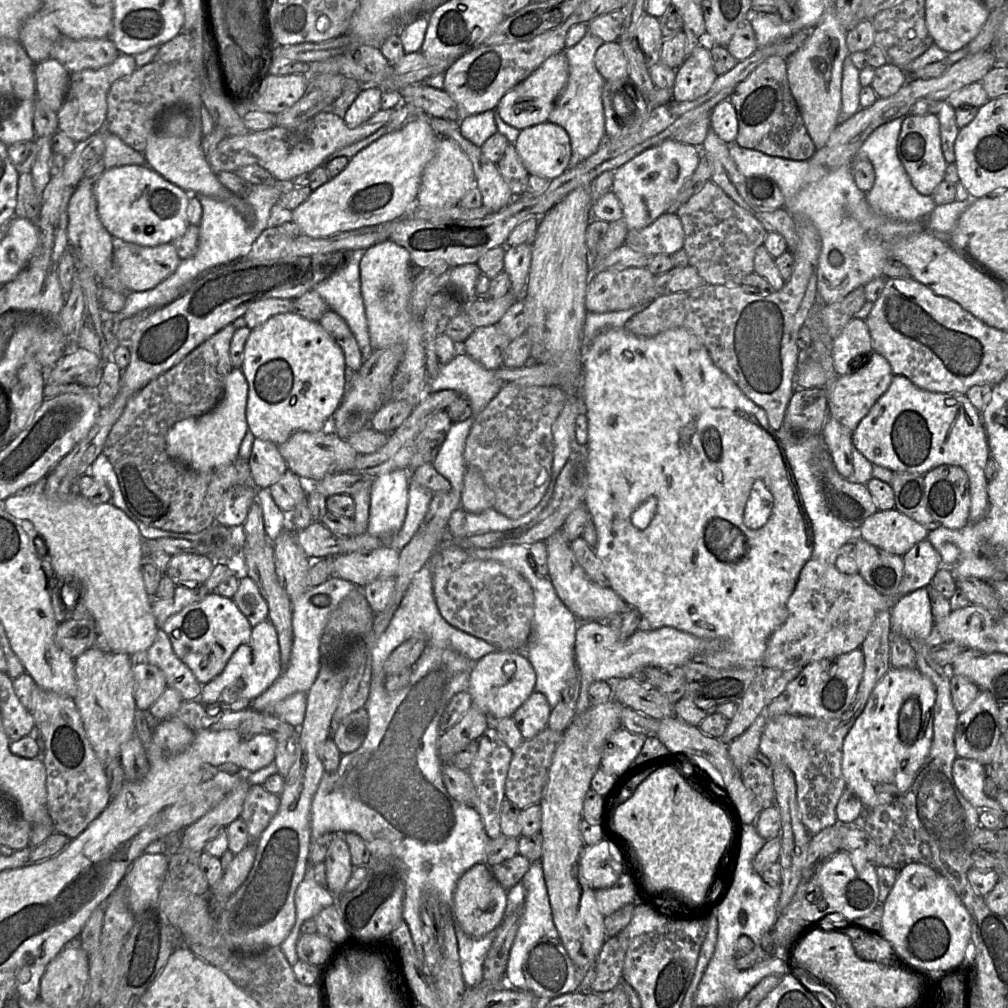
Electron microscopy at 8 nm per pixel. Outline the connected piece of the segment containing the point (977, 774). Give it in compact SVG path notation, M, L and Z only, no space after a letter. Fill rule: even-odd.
M957 757L952 765L952 777L961 794L975 808L995 811L1000 816L1002 828L1006 812L984 792L984 781L988 773L988 767L974 759Z

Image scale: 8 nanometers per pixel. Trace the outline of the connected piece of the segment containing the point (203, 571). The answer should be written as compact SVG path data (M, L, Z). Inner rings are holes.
M179 553L171 556L165 573L176 586L195 587L204 584L215 564L204 555Z

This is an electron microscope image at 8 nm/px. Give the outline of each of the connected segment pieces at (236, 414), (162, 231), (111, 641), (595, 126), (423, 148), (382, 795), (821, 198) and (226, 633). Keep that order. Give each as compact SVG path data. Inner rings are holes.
M233 368L226 378L223 398L212 411L181 420L171 427L166 436L168 453L199 471L209 471L231 463L238 457L241 442L249 432L246 419L248 392L245 375L241 369Z
M146 165L105 169L94 184L98 216L115 239L142 246L172 243L187 229L189 193Z
M29 488L2 503L13 517L28 521L35 530L38 554L47 560L58 578L73 578L83 590L83 599L97 625L102 649L141 658L155 641L159 624L152 611L152 596L145 589L142 567L145 563L144 539L127 515L110 502L95 504L81 495L67 501L48 498L42 491Z
M587 31L580 42L563 50L569 64L568 81L556 99L548 121L563 127L569 135L571 158L567 169L575 167L594 154L605 138L605 115L602 102L605 80L594 63L595 53L603 43L605 42L601 38Z
M418 111L418 116L404 127L388 132L354 155L344 170L312 191L310 196L292 210L293 222L305 236L320 238L338 232L394 221L417 202L421 177L436 153L439 136L430 124L430 116Z
M428 565L418 571L403 594L384 632L369 643L371 662L370 691L364 708L369 716L369 728L361 746L341 756L336 771L325 772L314 795L310 812L312 842L325 832L358 834L374 858L394 858L402 862L406 872L403 921L409 928L415 949L423 961L423 930L420 913L426 899L435 897L441 906L452 908L453 894L459 878L472 866L483 863L491 839L479 813L454 799L443 782L442 761L437 741L441 734L440 718L452 697L468 688L475 663L497 650L495 646L464 632L447 622L441 615L433 592L432 573ZM424 636L427 647L413 667L408 684L395 693L386 690L384 664L389 655L404 641Z
M736 142L728 144L728 146L729 146L729 153L732 159L734 160L738 170L741 172L741 174L744 177L748 178L752 176L764 175L764 176L772 178L779 185L782 191L782 194L785 198L785 208L788 209L792 215L807 216L816 226L821 237L821 251L818 258L817 291L818 291L818 297L821 299L822 302L824 302L824 304L822 304L822 308L826 305L830 305L830 304L834 304L834 303L842 301L847 295L849 295L855 289L859 287L864 287L871 280L877 277L883 276L883 266L886 260L890 257L889 242L891 242L894 239L885 239L883 236L877 236L874 231L875 229L879 229L879 227L881 227L881 225L885 222L885 220L894 220L894 219L884 218L874 213L869 202L867 201L867 193L860 190L858 186L856 185L856 182L854 180L853 173L852 173L851 163L844 164L835 170L827 170L824 167L812 166L809 160L798 161L798 160L790 160L790 159L785 159L785 158L776 157L776 156L770 156L758 150L743 148L739 146Z
M210 592L202 600L172 615L161 626L161 629L170 638L175 654L191 669L199 683L204 685L221 674L233 653L249 639L252 626L232 598L225 598L216 592Z

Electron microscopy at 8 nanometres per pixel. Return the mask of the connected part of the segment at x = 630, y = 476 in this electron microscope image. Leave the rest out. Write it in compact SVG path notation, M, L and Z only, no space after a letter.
M611 328L600 332L584 348L582 354L582 398L588 418L589 451L589 476L588 487L584 504L590 514L597 531L597 544L594 551L601 561L607 585L612 588L629 606L640 612L643 618L643 627L658 629L661 627L673 627L703 639L715 639L721 643L721 648L715 652L703 654L699 657L703 663L715 668L736 667L763 667L762 659L767 647L770 635L779 628L787 619L787 602L794 591L799 574L807 561L811 559L813 552L813 530L809 517L805 511L798 486L786 457L784 448L778 434L771 428L765 411L746 397L735 382L724 373L711 358L711 355L700 339L684 328L673 328L661 332L653 337L639 337L629 333L624 328Z

